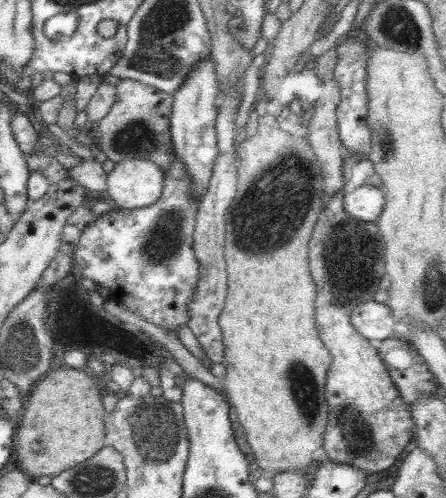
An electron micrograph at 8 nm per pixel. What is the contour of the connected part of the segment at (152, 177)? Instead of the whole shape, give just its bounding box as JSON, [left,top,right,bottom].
[106,158,163,209]

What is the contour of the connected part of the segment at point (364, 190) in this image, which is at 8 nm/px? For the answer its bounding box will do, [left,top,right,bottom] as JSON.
[342,185,385,224]

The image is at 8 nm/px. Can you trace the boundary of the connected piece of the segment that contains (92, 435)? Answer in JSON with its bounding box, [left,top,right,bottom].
[16,366,107,481]

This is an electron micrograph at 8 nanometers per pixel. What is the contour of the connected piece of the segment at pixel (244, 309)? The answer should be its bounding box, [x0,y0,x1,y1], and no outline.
[219,112,332,475]

